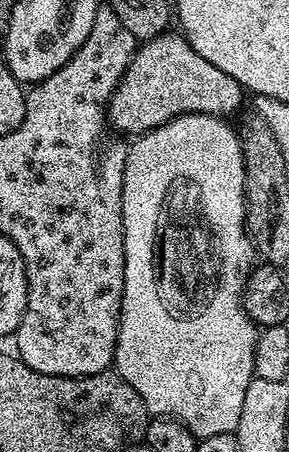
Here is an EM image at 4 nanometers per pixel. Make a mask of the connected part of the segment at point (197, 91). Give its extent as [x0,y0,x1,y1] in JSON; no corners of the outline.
[106,32,245,136]

